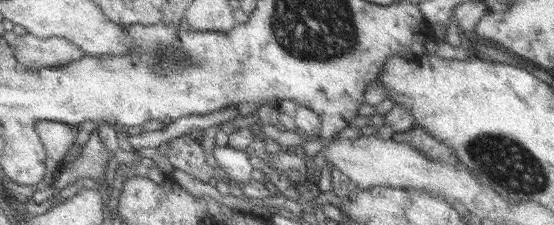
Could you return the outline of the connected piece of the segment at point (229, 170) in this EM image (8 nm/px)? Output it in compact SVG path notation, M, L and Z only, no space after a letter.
M215 146L210 154L218 164L217 168L223 170L231 181L241 183L244 188L245 182L251 178L250 172L253 169L247 154L244 151L233 150L228 146L223 148Z

